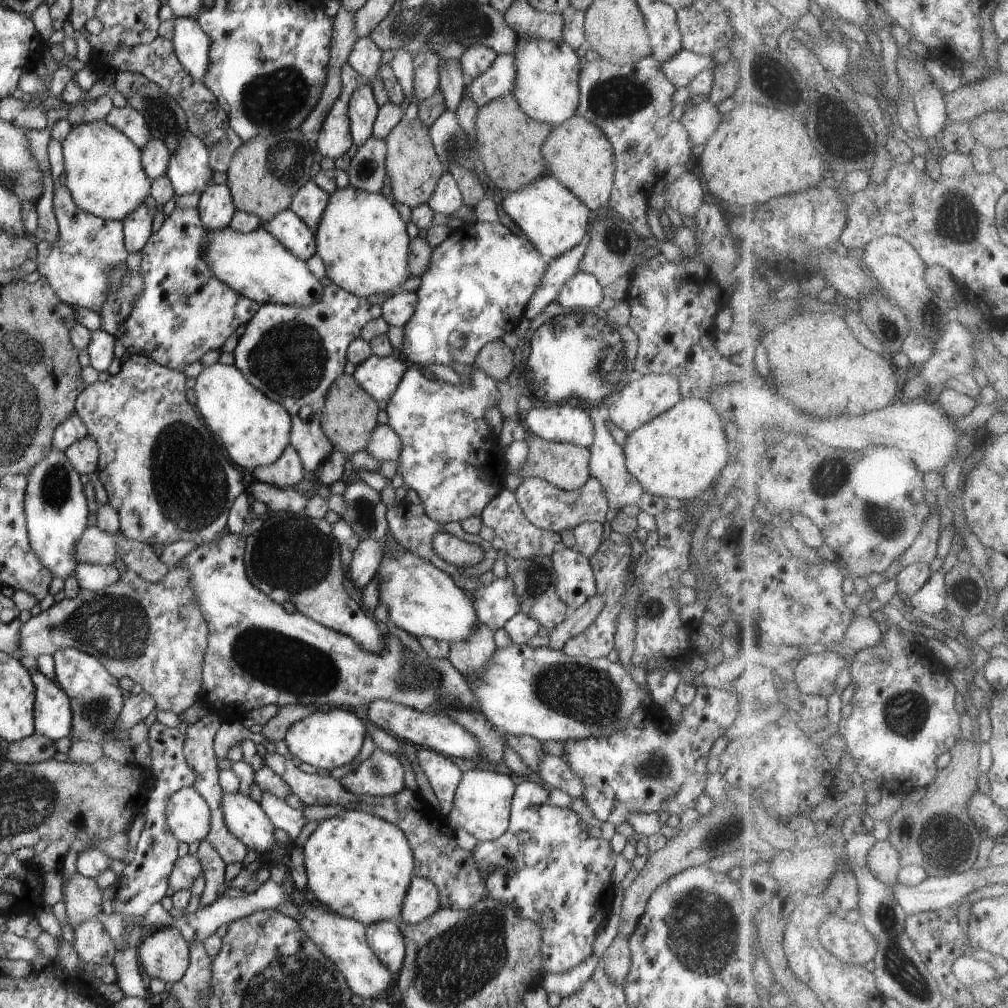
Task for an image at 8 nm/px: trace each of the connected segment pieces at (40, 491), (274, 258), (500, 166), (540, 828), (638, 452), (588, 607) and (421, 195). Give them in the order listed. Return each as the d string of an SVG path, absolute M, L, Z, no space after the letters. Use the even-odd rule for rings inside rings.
M52 448L48 456L32 466L32 470L26 474L24 510L29 542L34 554L48 570L52 570L54 577L62 580L70 578L78 568L74 546L88 528L90 510L80 474L74 470L64 451Z
M263 226L249 233L236 232L230 227L207 231L206 242L203 243L206 248L204 262L208 262L208 270L212 270L220 282L238 294L261 305L272 302L288 306L312 306L322 299L325 287L310 272L306 261L288 252Z
M504 94L484 104L476 116L476 141L480 153L480 165L484 174L502 193L516 192L546 173L546 162L540 152L554 126L532 120L510 94Z
M517 780L506 832L492 842L477 842L471 853L480 868L488 868L484 878L487 894L510 905L518 916L542 926L543 972L558 974L572 970L592 956L598 930L613 913L611 904L616 886L612 883L612 870L618 854L612 850L608 840L590 836L588 825L576 812L568 807L552 806L548 794L549 791L539 781Z
M681 397L672 408L628 433L626 442L621 445L626 470L652 496L679 501L700 496L715 479L719 479L722 470L729 469L724 418L704 399Z
M596 592L582 606L570 611L566 620L550 632L550 648L562 650L570 637L585 631L598 618L604 605L604 596L600 592Z
M404 116L386 136L385 145L387 150L385 171L390 177L390 188L394 199L400 204L407 204L411 209L420 204L428 204L439 178L446 172L430 140L429 128L424 126L418 117L407 119Z

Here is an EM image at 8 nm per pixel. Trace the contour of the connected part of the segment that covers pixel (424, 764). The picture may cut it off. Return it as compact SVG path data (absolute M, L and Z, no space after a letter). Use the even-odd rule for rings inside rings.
M428 748L417 752L417 759L441 804L442 813L448 815L452 810L454 792L462 778L462 770L448 756Z

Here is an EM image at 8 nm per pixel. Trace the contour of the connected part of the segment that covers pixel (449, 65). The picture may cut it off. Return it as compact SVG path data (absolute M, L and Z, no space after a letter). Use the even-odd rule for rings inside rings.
M440 58L438 76L440 76L438 91L442 92L446 108L456 111L460 106L465 84L464 72L459 59Z

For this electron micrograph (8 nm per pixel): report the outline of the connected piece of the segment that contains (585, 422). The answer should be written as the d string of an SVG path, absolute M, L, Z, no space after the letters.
M572 402L556 403L549 406L536 405L521 416L524 428L548 442L570 443L589 448L594 440L594 422L585 409L579 409Z

